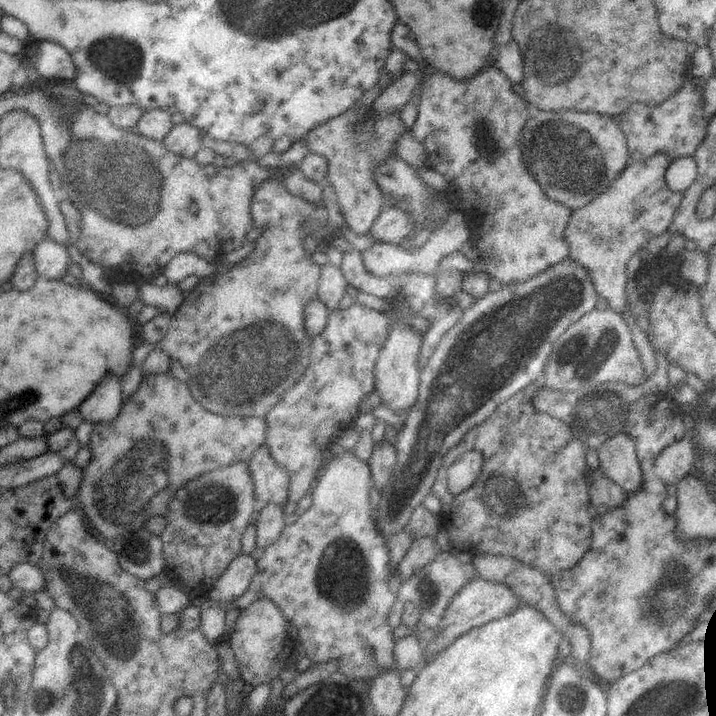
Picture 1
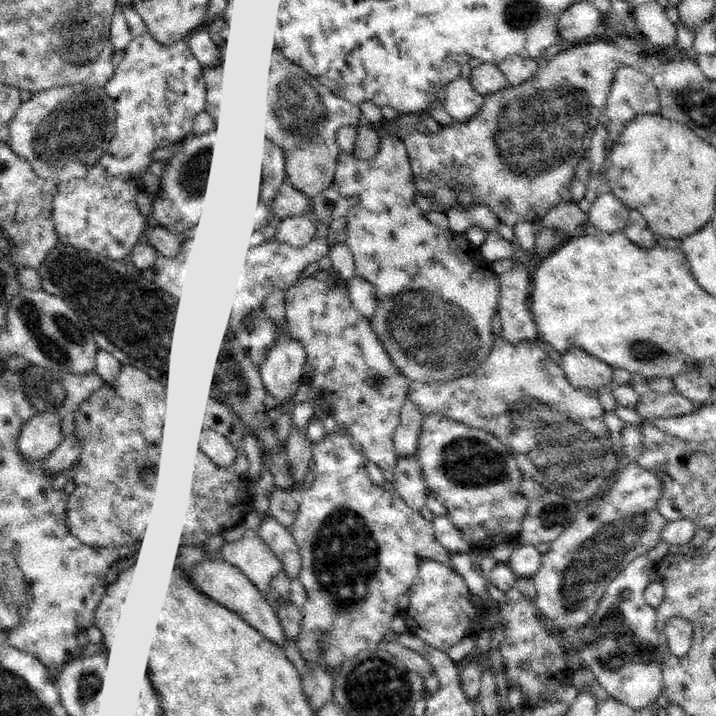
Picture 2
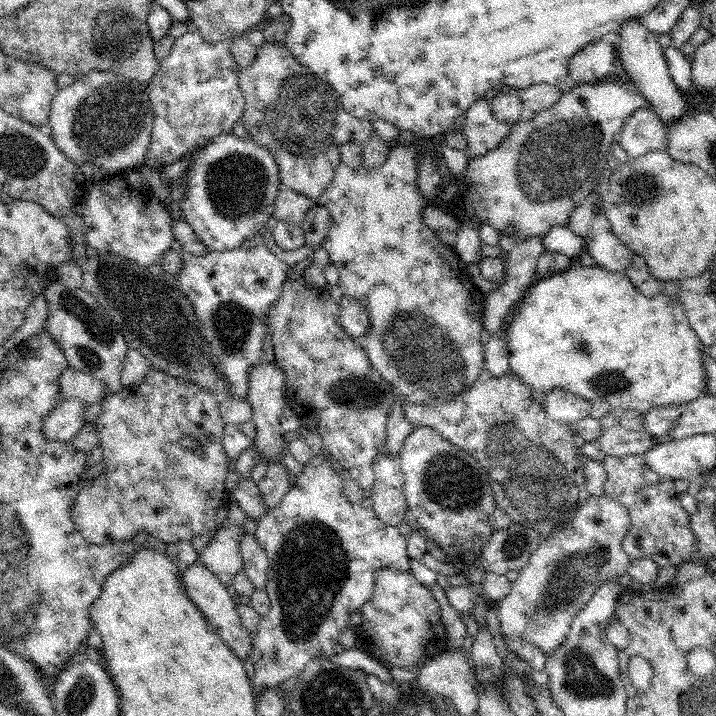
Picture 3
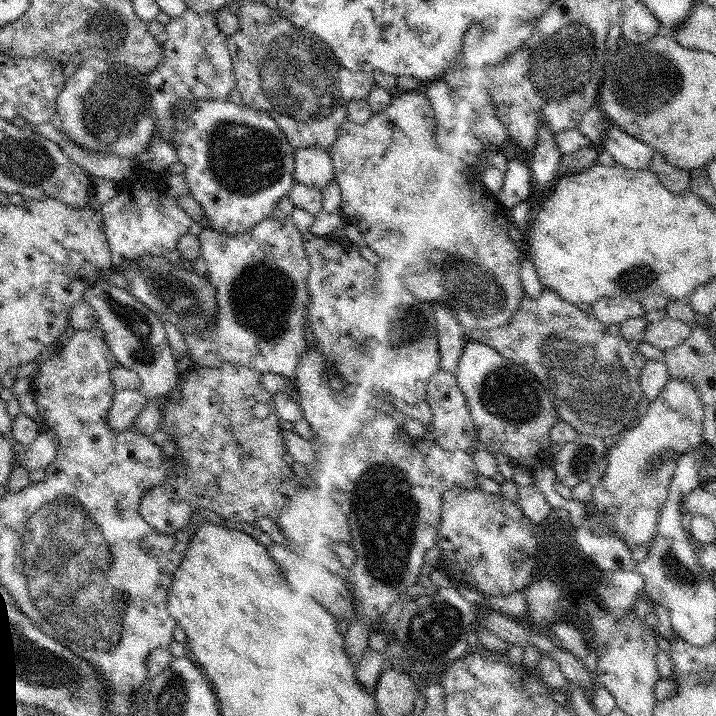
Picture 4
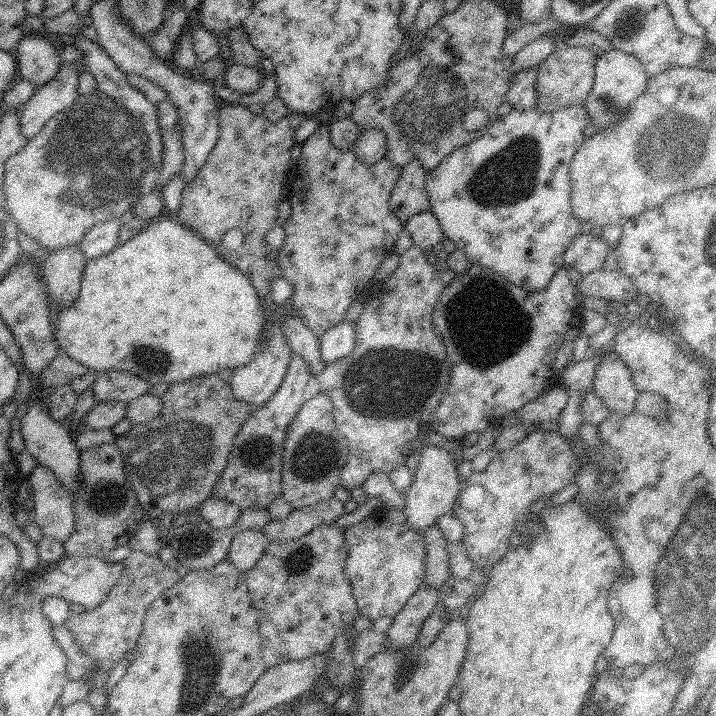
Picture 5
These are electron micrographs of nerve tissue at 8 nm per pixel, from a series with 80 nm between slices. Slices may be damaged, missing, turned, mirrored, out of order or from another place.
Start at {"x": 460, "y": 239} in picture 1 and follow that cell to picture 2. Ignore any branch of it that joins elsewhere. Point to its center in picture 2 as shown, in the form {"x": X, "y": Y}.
{"x": 297, "y": 232}

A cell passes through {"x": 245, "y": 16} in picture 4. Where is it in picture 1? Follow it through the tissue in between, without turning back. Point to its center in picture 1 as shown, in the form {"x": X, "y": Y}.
{"x": 353, "y": 144}

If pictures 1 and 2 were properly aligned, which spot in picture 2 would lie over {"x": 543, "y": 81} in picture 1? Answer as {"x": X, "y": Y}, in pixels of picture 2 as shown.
{"x": 91, "y": 59}

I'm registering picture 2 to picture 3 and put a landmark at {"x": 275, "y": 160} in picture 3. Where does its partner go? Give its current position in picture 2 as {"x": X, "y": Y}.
{"x": 277, "y": 156}

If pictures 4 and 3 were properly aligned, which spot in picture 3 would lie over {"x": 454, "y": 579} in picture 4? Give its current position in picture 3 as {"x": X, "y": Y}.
{"x": 367, "y": 651}

